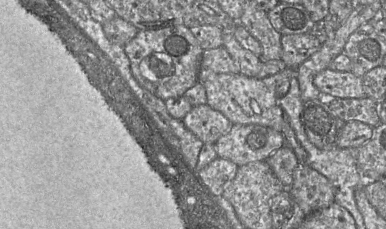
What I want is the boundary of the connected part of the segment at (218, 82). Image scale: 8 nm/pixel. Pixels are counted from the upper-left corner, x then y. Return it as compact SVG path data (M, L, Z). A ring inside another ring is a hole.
M283 68L280 72L263 79L246 77L241 73L222 73L209 76L203 82L207 104L224 114L233 124L260 124L281 131L285 112L279 104L276 86L295 76L295 70Z

